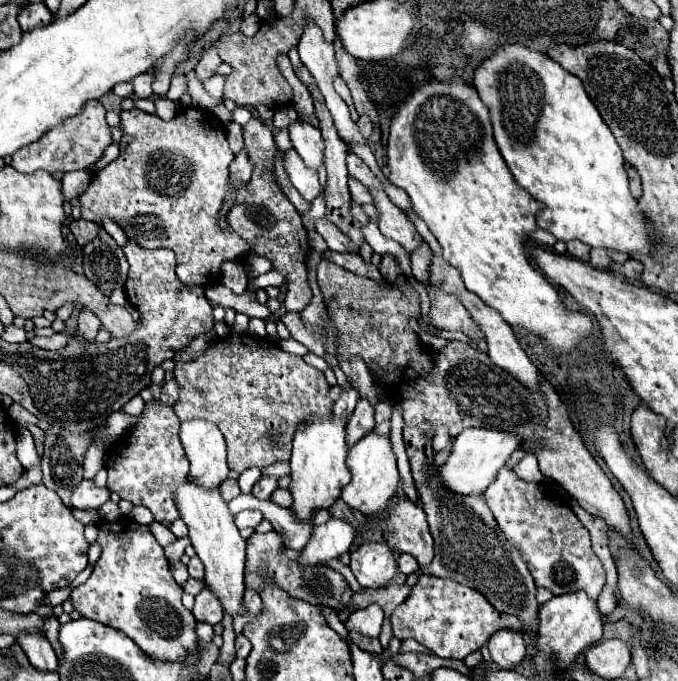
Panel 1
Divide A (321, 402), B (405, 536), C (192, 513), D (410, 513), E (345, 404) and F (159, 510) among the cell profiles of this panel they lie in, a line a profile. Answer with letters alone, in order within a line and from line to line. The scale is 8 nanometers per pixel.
A
B D
C
E
F

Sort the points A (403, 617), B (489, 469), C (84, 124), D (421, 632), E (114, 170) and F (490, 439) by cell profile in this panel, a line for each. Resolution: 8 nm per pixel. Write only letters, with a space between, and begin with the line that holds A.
A D
B F
C
E

